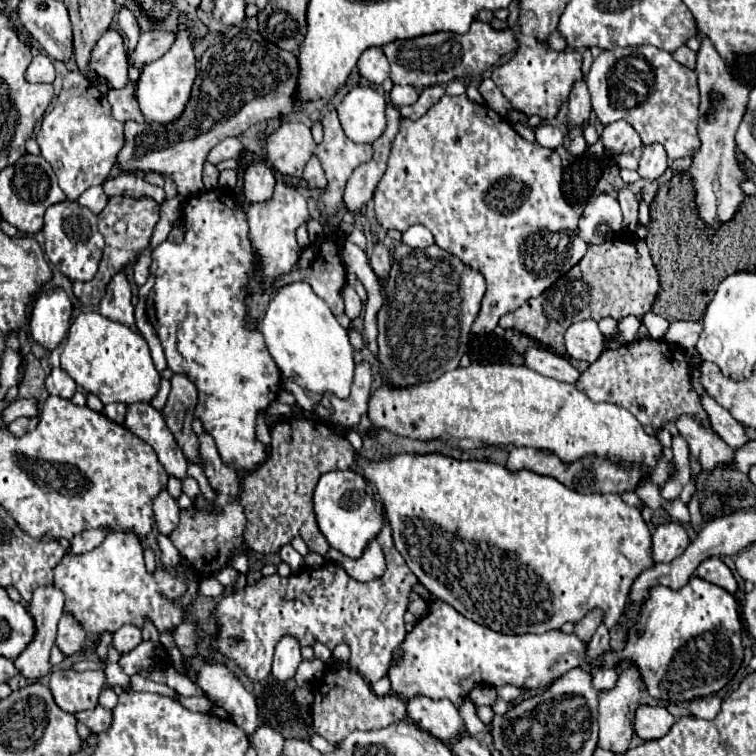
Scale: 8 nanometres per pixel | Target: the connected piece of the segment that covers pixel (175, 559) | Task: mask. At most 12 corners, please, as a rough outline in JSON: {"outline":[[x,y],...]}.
{"outline":[[158,535],[160,559],[164,567],[180,563],[178,549],[164,535]]}

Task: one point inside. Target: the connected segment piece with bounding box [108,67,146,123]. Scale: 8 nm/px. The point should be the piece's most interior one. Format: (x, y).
(124, 105)

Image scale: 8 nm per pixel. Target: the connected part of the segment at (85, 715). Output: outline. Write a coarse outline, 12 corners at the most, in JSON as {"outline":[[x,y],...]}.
{"outline":[[104,707],[76,713],[92,733],[102,733],[112,723],[112,711]]}

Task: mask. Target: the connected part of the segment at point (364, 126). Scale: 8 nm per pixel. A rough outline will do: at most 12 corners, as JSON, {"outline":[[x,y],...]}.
{"outline":[[354,87],[338,105],[346,137],[374,143],[386,127],[386,99]]}

